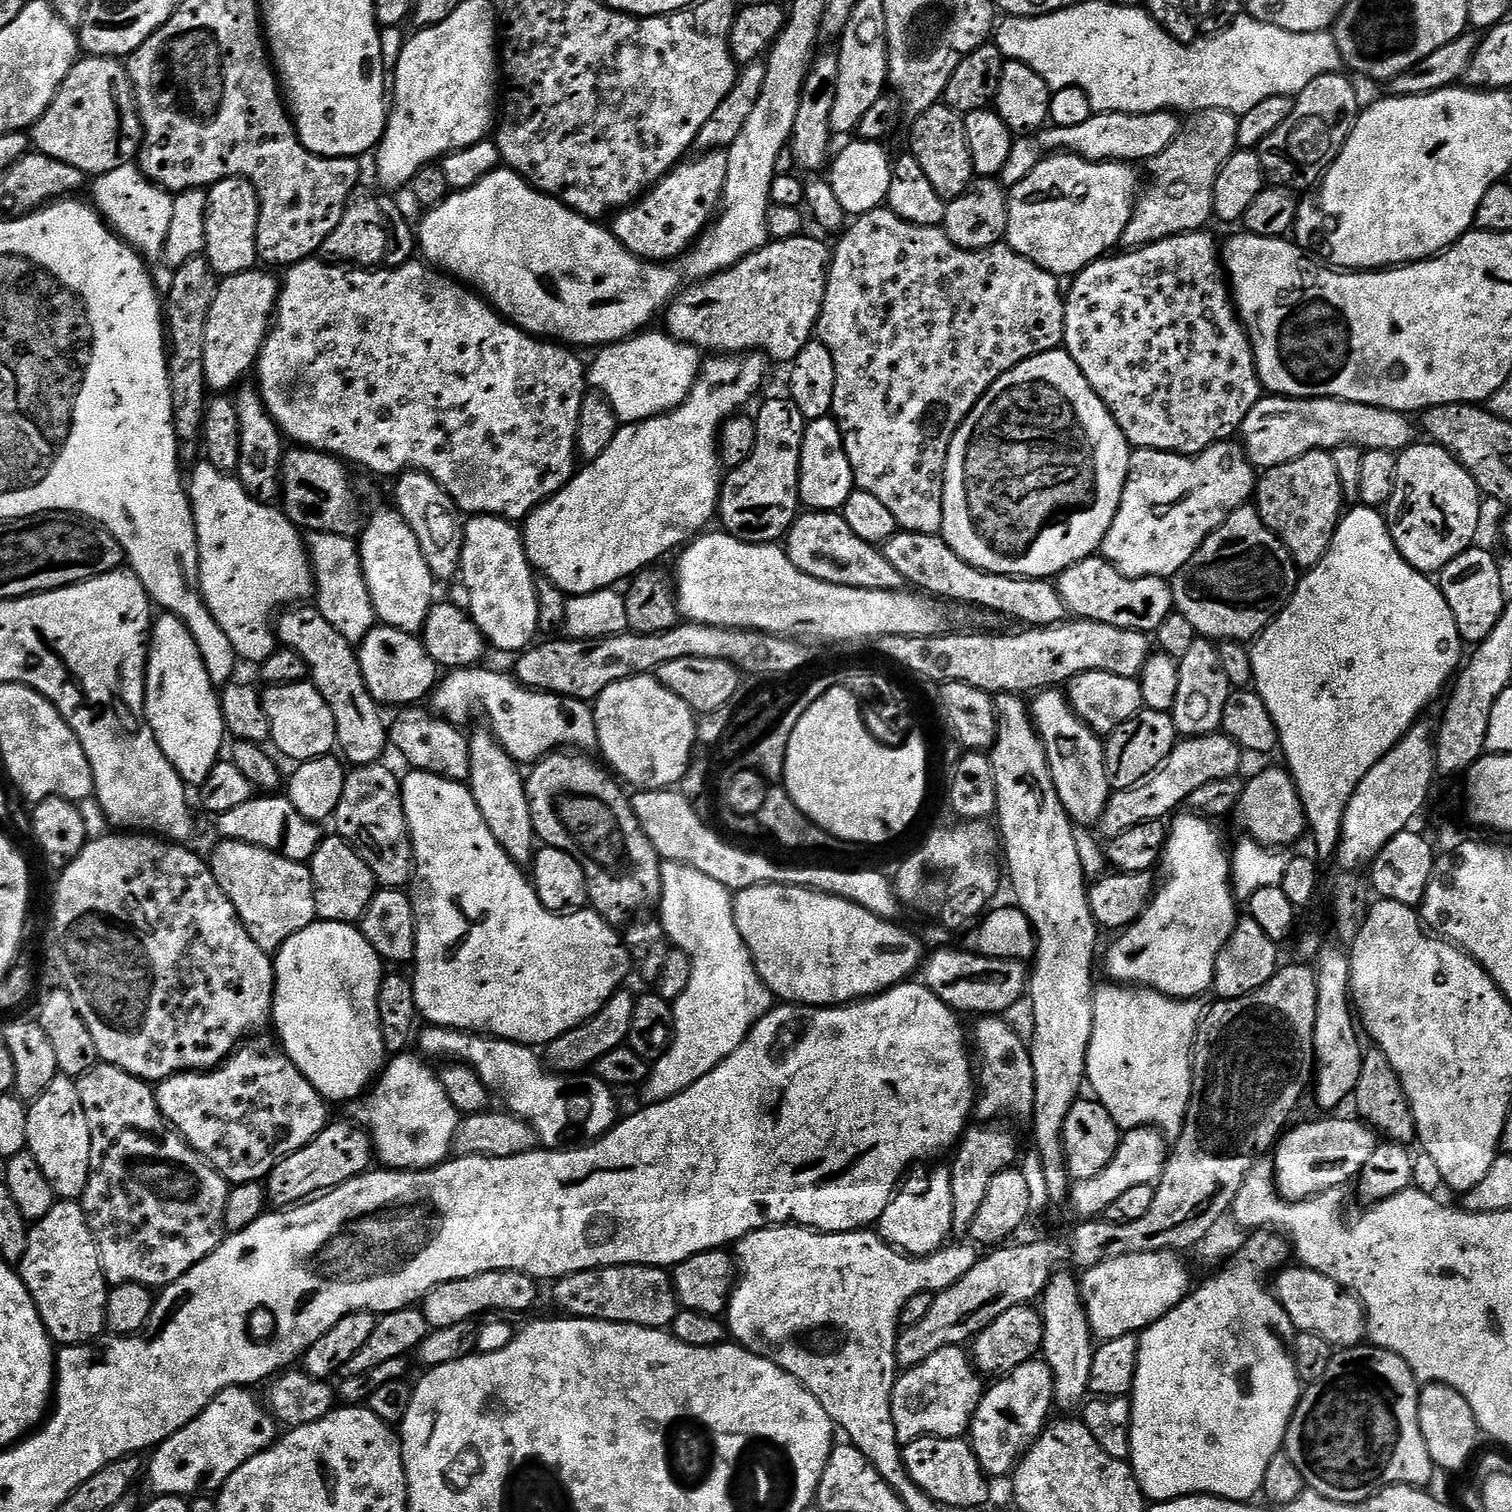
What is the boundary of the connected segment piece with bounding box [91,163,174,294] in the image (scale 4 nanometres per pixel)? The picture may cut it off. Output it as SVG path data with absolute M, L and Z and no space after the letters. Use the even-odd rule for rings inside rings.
M135 163L118 166L106 174L95 177L91 199L94 207L113 232L126 244L132 245L148 265L156 291L166 294L174 286L174 271L164 260L166 234L170 234L170 217L174 214L174 196L167 188L153 184ZM96 199L96 200L95 200Z

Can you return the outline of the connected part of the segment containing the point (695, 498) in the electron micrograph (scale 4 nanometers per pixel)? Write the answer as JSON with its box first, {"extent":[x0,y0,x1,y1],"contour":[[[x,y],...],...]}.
{"extent":[522,354,770,596],"contour":[[[760,354],[713,355],[701,363],[700,379],[693,384],[688,397],[676,408],[672,409],[671,412],[662,416],[655,416],[649,420],[639,420],[637,424],[624,424],[621,426],[618,434],[614,434],[614,442],[610,442],[610,446],[606,446],[606,450],[602,454],[598,454],[598,458],[587,461],[560,491],[555,492],[550,499],[538,505],[530,513],[527,520],[523,521],[522,535],[524,537],[524,545],[526,546],[528,561],[531,562],[533,569],[541,577],[547,577],[550,583],[556,584],[568,596],[581,596],[582,594],[590,594],[603,588],[619,585],[619,580],[625,579],[624,581],[627,581],[635,576],[637,572],[645,571],[660,562],[656,560],[662,559],[667,552],[674,551],[673,553],[675,553],[701,535],[709,527],[707,524],[711,520],[715,521],[717,519],[720,506],[720,486],[722,483],[722,461],[720,459],[719,445],[720,429],[731,416],[737,415],[743,409],[740,408],[743,404],[751,402],[752,395],[763,386],[764,379],[768,376],[768,367],[770,367],[769,361]]]}

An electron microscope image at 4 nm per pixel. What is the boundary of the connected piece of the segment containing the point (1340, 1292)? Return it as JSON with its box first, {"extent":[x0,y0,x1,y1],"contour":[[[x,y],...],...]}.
{"extent":[1274,1266,1366,1350],"contour":[[[1303,1266],[1285,1267],[1275,1277],[1274,1291],[1280,1305],[1292,1320],[1296,1332],[1313,1332],[1318,1338],[1326,1338],[1333,1349],[1343,1350],[1363,1345],[1366,1340],[1366,1313],[1364,1305],[1337,1280],[1326,1278]]]}

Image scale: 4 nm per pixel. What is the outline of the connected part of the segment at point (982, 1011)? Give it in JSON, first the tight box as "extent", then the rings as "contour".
{"extent":[922,947,1030,1017],"contour":[[[963,947],[960,948],[940,948],[922,964],[922,973],[924,972],[922,982],[935,996],[942,998],[942,1002],[946,1002],[946,1006],[950,1006],[953,1012],[957,1014],[976,1012],[977,1017],[1004,1014],[1007,1008],[1014,1007],[1023,996],[1025,999],[1030,988],[1030,972],[1021,961],[986,958],[977,956],[975,952],[967,951]]]}

